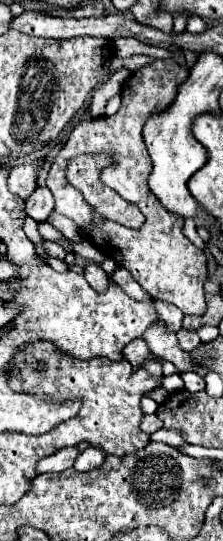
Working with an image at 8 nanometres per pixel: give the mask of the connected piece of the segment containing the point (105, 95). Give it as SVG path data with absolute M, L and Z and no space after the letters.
M119 69L115 71L107 83L103 83L99 89L95 89L93 93L93 99L91 99L91 107L89 107L89 113L93 117L101 117L105 115L105 105L111 97L115 97L119 91L121 91L121 85L123 81L129 77L129 71L127 69Z

